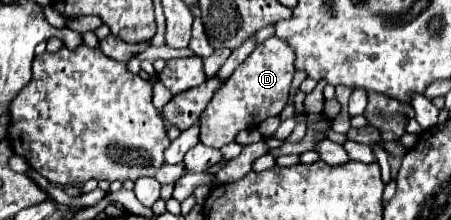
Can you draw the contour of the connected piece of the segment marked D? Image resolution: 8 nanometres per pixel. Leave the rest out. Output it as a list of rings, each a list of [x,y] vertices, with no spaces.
[[[272,36],[256,46],[256,50],[240,64],[228,82],[216,92],[214,100],[200,116],[200,142],[210,148],[222,148],[232,142],[238,130],[258,126],[270,116],[280,116],[290,98],[290,84],[294,74],[294,50],[280,38]]]

